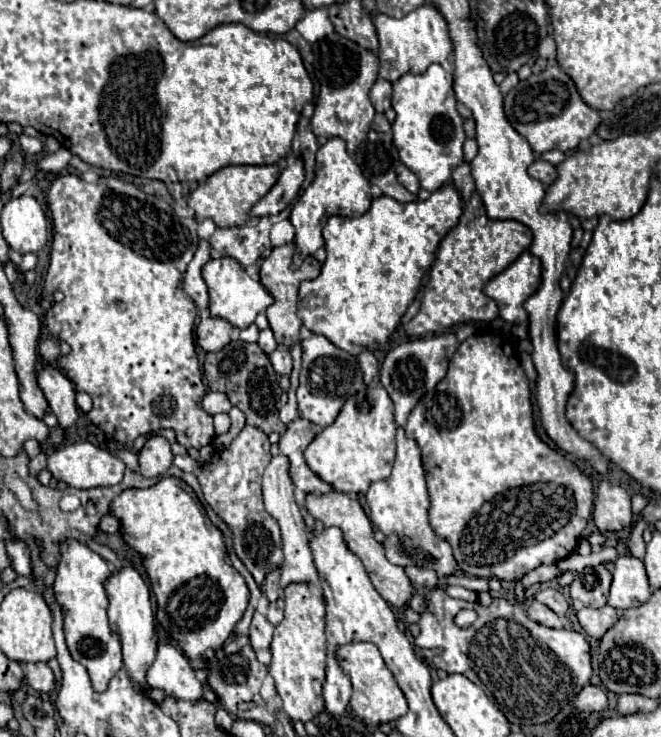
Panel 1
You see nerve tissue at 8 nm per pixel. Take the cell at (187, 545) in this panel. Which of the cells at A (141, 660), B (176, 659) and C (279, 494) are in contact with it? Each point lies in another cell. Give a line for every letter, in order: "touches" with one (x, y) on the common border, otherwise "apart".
A: touches (148, 585)
B: touches (178, 646)
C: apart

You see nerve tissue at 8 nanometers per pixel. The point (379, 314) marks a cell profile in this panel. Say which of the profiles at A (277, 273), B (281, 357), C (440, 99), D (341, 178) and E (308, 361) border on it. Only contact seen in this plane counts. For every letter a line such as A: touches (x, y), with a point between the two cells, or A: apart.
A: touches (298, 294)
B: apart
C: touches (439, 188)
D: touches (341, 216)
E: touches (334, 344)

